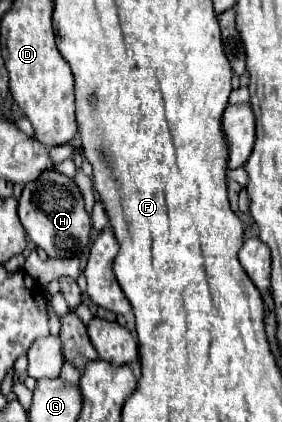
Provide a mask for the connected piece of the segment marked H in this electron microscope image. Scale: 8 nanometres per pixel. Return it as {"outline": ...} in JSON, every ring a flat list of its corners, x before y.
{"outline":[[46,172,38,180,24,186,18,198,18,218,26,230,26,234,42,248,50,258,66,258,66,256,80,256,82,250,90,242,92,222,88,212,84,210,82,194,70,178,62,176,60,172]]}

